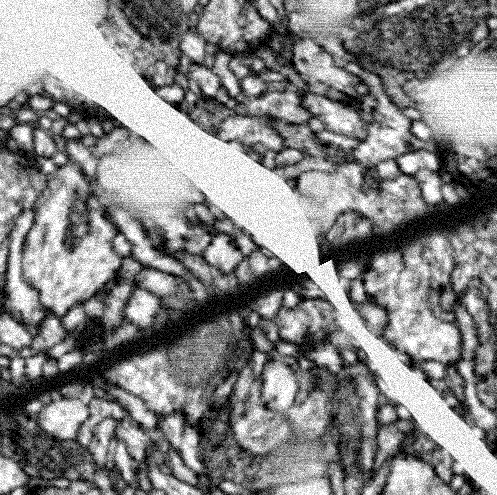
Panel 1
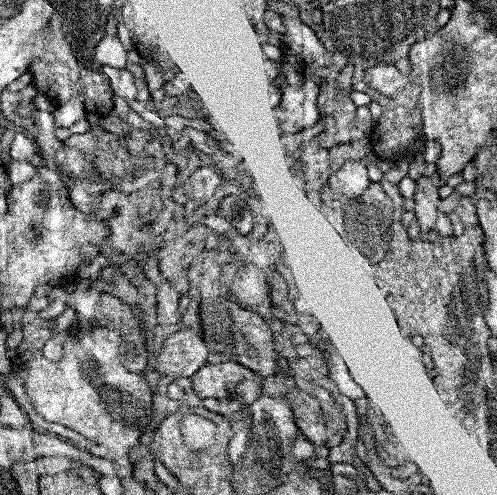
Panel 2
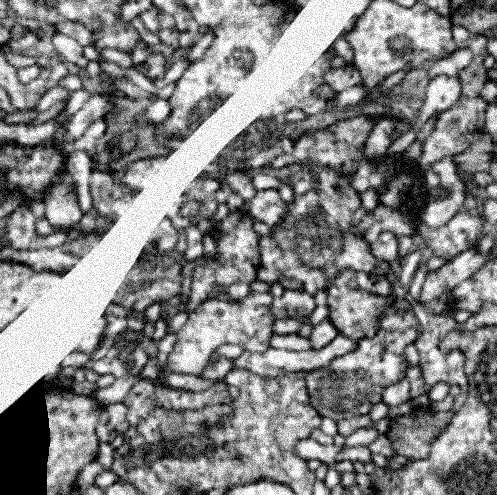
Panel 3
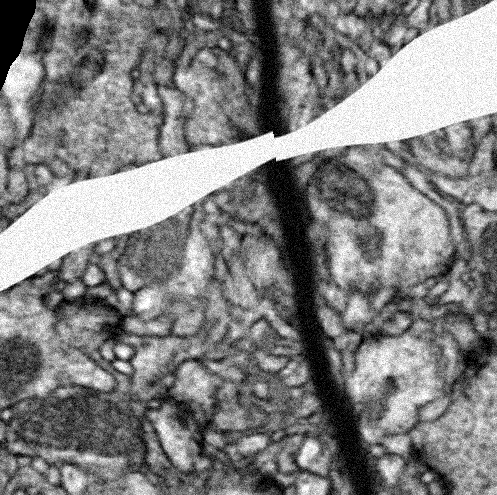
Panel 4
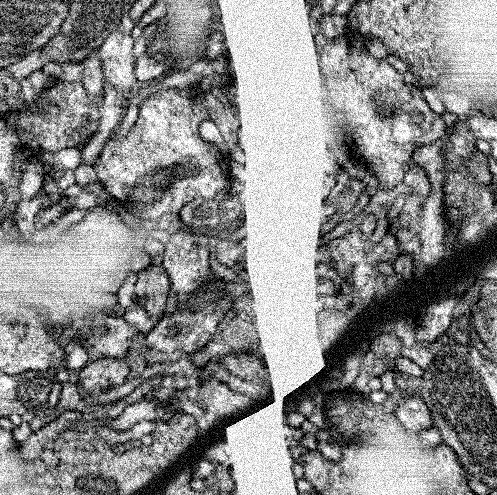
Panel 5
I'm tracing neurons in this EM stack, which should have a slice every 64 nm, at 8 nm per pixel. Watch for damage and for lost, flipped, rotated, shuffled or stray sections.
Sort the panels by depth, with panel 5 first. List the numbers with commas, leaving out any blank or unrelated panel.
5, 2, 4, 1, 3

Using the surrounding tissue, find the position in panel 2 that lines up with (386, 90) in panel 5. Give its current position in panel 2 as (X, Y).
(13, 232)

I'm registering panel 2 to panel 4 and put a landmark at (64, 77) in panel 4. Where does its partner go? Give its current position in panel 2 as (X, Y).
(465, 320)

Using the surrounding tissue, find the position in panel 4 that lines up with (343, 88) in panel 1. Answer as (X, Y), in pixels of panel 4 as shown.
(169, 412)

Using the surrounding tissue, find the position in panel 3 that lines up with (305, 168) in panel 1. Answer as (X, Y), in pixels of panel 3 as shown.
(395, 232)

